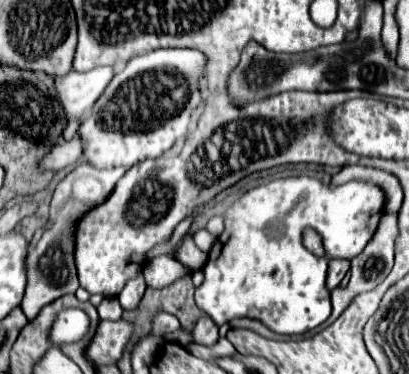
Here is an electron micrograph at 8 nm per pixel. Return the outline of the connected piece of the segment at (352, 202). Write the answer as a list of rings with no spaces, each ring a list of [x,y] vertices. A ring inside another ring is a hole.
[[[293,176],[261,184],[237,198],[223,214],[225,230],[217,236],[207,264],[205,280],[195,290],[197,306],[219,326],[233,318],[255,318],[277,334],[303,334],[331,316],[331,294],[325,286],[329,262],[335,258],[355,258],[373,238],[383,216],[385,192],[377,184],[351,180],[341,186],[323,184],[319,178]],[[303,230],[315,230],[323,238],[325,256],[315,256],[303,246]]]

